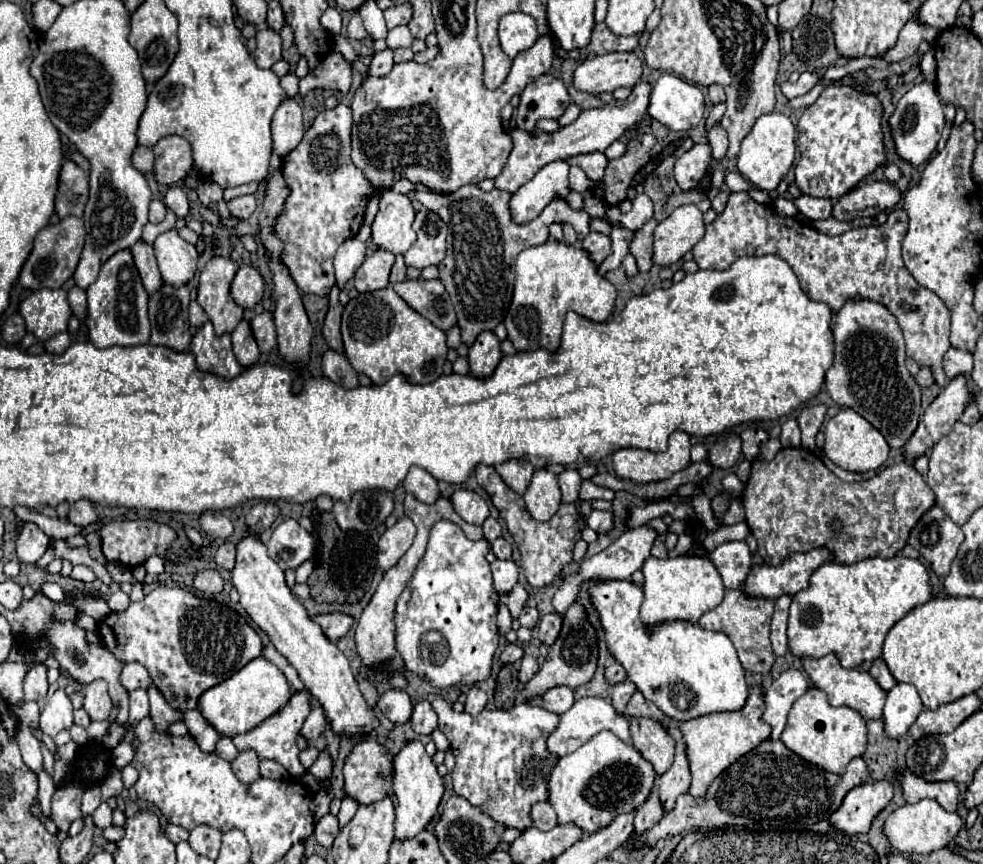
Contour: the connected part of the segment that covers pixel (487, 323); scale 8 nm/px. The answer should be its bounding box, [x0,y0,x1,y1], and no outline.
[414,184,592,346]

